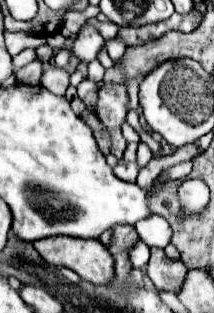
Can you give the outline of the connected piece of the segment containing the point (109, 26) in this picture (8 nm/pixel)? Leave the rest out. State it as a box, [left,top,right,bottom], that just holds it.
[88,18,118,40]

